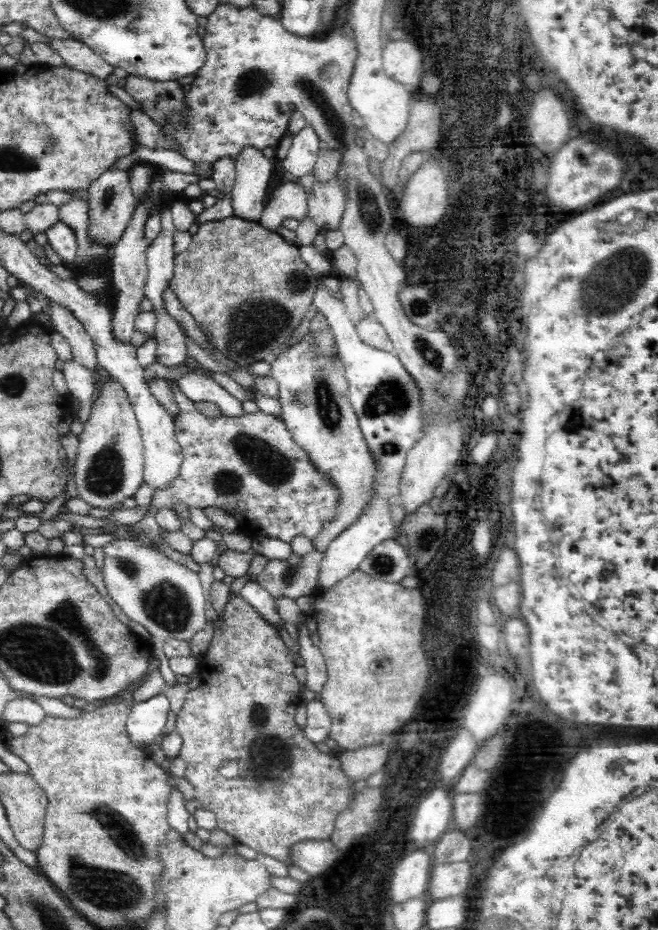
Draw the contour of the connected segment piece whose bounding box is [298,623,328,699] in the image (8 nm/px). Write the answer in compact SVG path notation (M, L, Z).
M301 623L298 627L298 637L300 663L305 666L307 672L306 682L302 687L311 690L319 699L320 692L328 680L325 658L320 649L310 640L311 635L306 623Z

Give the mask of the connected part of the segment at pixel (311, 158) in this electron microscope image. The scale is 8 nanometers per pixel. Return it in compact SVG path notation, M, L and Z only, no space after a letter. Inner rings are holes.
M307 124L298 134L294 135L290 150L286 157L280 160L280 167L284 172L290 172L296 179L310 174L314 170L321 146L322 143L316 132L312 126Z

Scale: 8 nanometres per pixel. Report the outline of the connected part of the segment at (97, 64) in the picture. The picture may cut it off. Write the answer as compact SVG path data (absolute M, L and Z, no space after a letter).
M70 37L66 40L52 38L50 46L62 56L65 66L98 79L108 79L114 67L106 63L87 44Z

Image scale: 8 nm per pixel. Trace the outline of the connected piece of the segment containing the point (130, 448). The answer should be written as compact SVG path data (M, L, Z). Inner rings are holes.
M103 378L101 396L92 404L90 416L78 436L74 474L78 497L94 508L113 509L129 496L134 497L143 482L143 440L124 387L115 378Z

